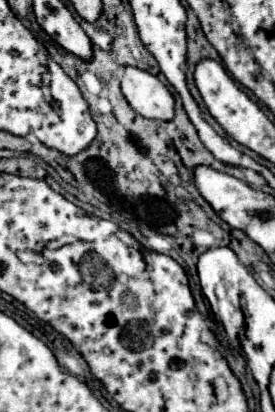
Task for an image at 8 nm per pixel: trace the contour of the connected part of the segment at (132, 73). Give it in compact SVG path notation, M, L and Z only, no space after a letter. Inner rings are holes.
M126 65L120 87L130 107L142 117L164 121L174 117L174 99L152 73Z

